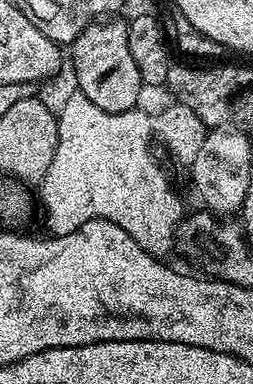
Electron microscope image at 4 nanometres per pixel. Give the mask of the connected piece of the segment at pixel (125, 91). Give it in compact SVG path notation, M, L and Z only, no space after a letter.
M97 20L87 26L70 44L72 66L76 69L76 82L79 93L102 108L102 112L126 112L135 110L141 105L138 65L130 56L130 45L127 43L128 22L124 20Z

